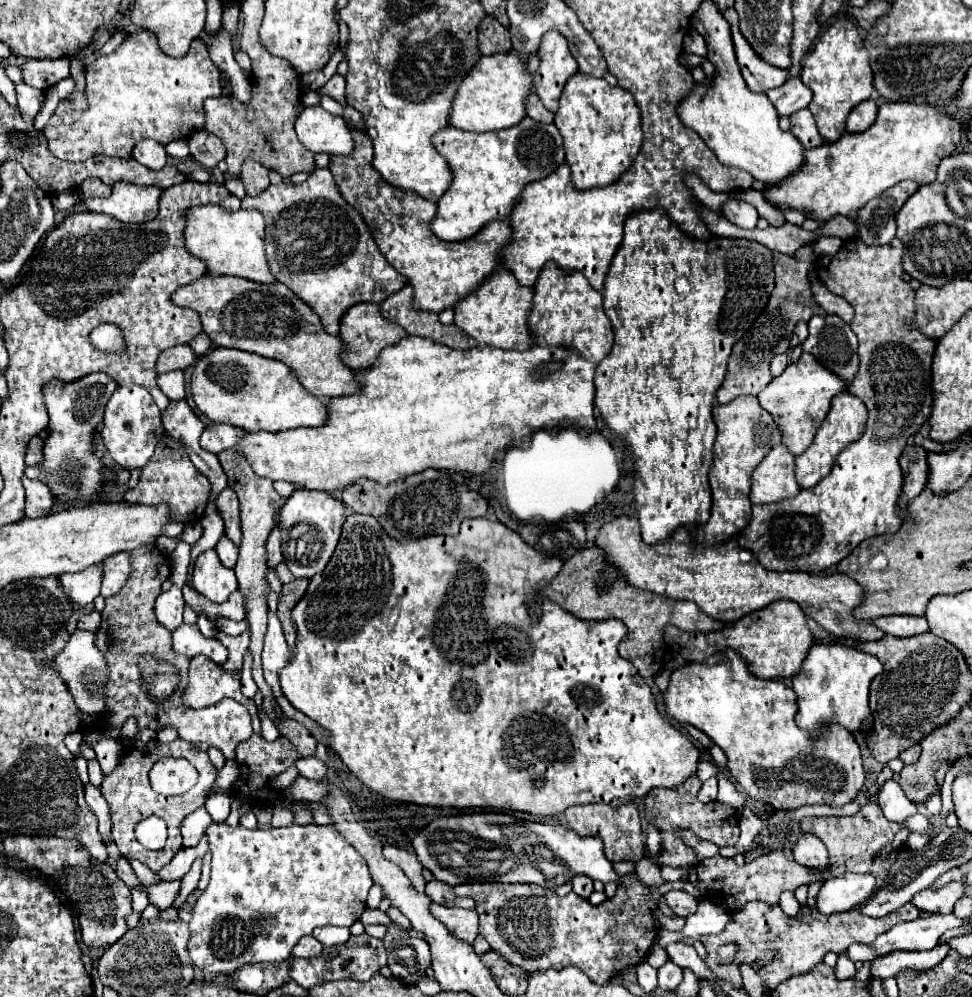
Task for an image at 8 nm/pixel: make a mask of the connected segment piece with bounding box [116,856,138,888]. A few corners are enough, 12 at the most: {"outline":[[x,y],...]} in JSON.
{"outline":[[118,856],[118,876],[134,888],[138,884],[126,856]]}

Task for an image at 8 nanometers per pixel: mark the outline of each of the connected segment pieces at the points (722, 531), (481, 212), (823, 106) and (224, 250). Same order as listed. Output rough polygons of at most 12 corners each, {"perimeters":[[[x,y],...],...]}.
{"perimeters":[[[756,396],[714,406],[712,516],[696,536],[748,524],[756,464],[782,440]],[[532,118],[432,144],[454,172],[432,232],[472,238],[566,162]],[[834,22],[804,56],[808,110],[836,142],[856,104],[878,98],[858,26]],[[188,210],[186,248],[210,274],[270,284],[264,216]]]}

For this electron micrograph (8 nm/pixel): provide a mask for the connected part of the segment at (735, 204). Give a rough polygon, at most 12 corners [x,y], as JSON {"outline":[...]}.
{"outline":[[732,198],[722,214],[740,228],[756,228],[752,204]]}

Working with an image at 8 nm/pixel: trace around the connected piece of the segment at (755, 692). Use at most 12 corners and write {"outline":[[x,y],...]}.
{"outline":[[736,650],[676,668],[668,718],[776,810],[842,808],[854,736],[794,724],[794,690]]}

